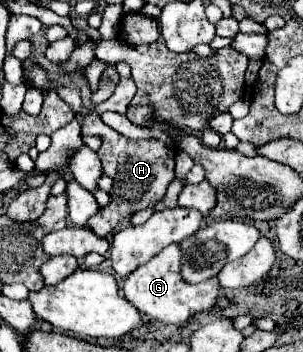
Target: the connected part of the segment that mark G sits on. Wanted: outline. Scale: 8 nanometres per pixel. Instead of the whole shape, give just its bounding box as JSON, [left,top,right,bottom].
[123,244,219,326]

